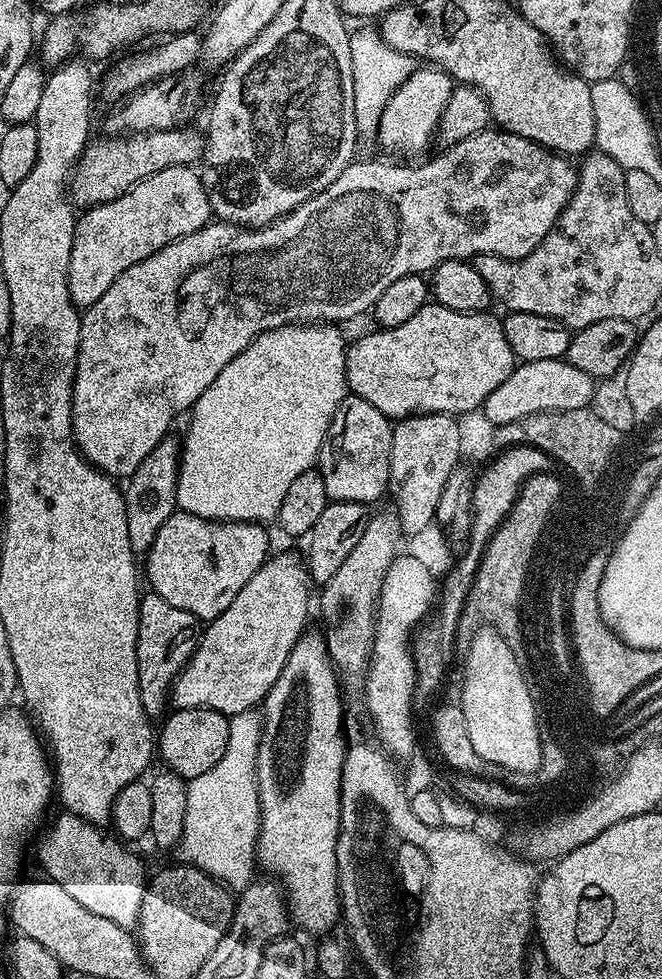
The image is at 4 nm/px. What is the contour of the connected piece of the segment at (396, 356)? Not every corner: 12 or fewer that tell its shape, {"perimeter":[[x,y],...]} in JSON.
{"perimeter":[[429,302],[347,345],[393,422],[460,418],[518,363],[501,317]]}

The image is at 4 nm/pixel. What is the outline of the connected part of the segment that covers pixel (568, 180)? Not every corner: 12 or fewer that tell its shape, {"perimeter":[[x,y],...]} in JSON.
{"perimeter":[[485,130],[209,222],[83,313],[72,439],[127,478],[250,342],[520,260],[576,188]]}

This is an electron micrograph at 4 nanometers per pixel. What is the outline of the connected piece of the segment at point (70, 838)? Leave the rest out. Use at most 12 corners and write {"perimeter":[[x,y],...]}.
{"perimeter":[[67,810],[40,840],[43,875],[135,929],[143,862]]}

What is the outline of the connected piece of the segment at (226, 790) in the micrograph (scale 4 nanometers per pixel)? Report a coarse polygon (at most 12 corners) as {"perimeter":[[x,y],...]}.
{"perimeter":[[261,713],[187,781],[179,859],[243,890],[260,833]]}

